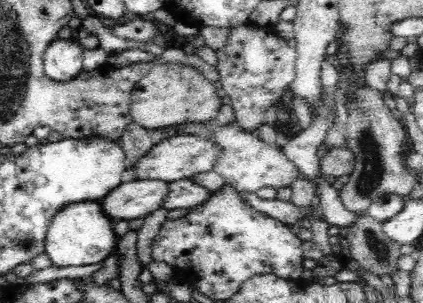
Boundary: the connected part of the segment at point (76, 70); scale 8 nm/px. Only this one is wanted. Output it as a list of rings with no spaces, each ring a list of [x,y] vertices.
[[[55,38],[43,54],[44,73],[52,79],[52,82],[70,82],[83,70],[83,51],[79,39]]]

